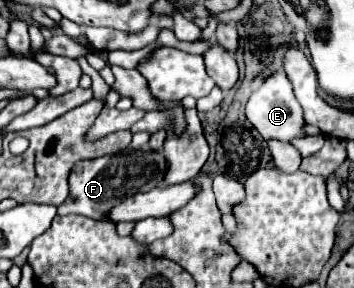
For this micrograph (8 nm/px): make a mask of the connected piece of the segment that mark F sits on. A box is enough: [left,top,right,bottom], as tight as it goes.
[58,149,164,219]

